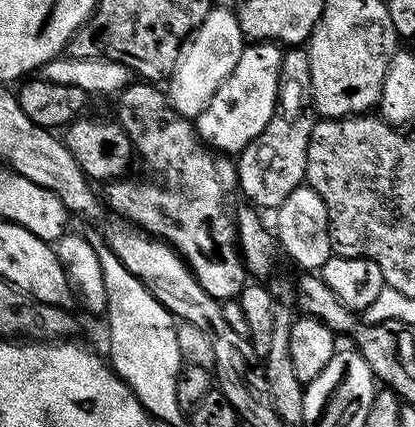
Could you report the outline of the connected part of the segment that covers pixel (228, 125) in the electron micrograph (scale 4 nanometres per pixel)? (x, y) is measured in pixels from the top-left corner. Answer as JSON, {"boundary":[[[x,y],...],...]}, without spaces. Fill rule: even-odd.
{"boundary":[[[271,41],[246,44],[235,71],[223,79],[211,103],[195,118],[197,136],[210,149],[226,155],[240,154],[261,134],[277,109],[277,89],[281,85],[282,46]]]}

